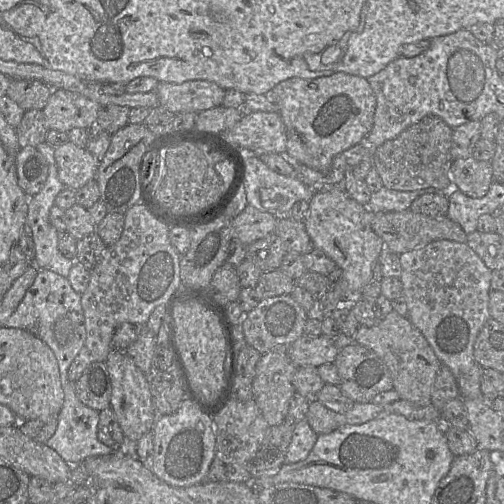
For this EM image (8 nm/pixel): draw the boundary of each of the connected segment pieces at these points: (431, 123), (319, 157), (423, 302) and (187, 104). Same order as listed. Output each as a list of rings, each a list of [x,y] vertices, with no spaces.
[[[426,116],[405,129],[395,139],[388,140],[373,149],[373,166],[378,172],[383,186],[387,189],[404,192],[426,188],[434,188],[438,192],[449,190],[452,186],[450,175],[452,132],[453,129],[441,118]]]
[[[335,73],[314,79],[293,77],[265,94],[277,106],[287,133],[285,156],[319,172],[328,172],[333,159],[365,142],[372,130],[377,99],[366,78]]]
[[[436,240],[399,255],[402,267],[400,280],[403,297],[408,306],[408,319],[420,330],[433,348],[439,361],[447,366],[458,379],[471,370],[476,363],[474,343],[489,314],[489,289],[492,271],[467,245],[450,240]]]
[[[190,80],[179,84],[160,82],[156,88],[159,105],[176,114],[201,112],[221,106],[225,89],[207,80]]]

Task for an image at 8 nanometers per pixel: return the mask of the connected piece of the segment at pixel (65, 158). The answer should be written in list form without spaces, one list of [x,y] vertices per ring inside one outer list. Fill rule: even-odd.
[[[67,141],[55,148],[54,158],[65,188],[78,190],[96,178],[99,162],[86,148]]]

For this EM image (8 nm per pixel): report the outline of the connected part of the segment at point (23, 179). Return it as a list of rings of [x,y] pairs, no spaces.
[[[36,147],[20,148],[15,156],[18,184],[31,198],[43,187],[48,177],[48,165]]]

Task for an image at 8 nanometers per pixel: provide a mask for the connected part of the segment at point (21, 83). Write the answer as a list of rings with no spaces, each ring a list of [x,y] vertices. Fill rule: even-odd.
[[[11,80],[6,95],[24,111],[42,110],[53,89],[40,80]]]

